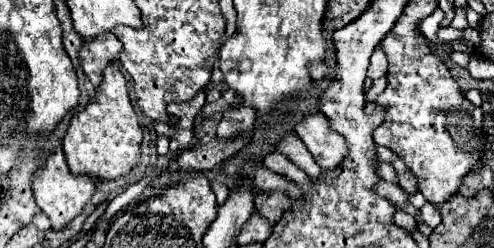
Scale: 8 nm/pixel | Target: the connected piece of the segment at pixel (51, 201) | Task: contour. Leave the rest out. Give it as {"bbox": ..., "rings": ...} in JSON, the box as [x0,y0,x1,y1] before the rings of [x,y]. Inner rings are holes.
{"bbox":[33,148,95,232],"rings":[[[61,148],[55,150],[55,154],[51,154],[51,158],[47,160],[43,170],[37,170],[33,176],[33,190],[35,190],[35,200],[37,206],[49,216],[51,226],[55,232],[63,230],[75,216],[79,216],[85,208],[85,204],[93,198],[95,194],[95,180],[89,180],[85,176],[75,176],[71,174],[71,170],[67,168],[67,160]]]}

